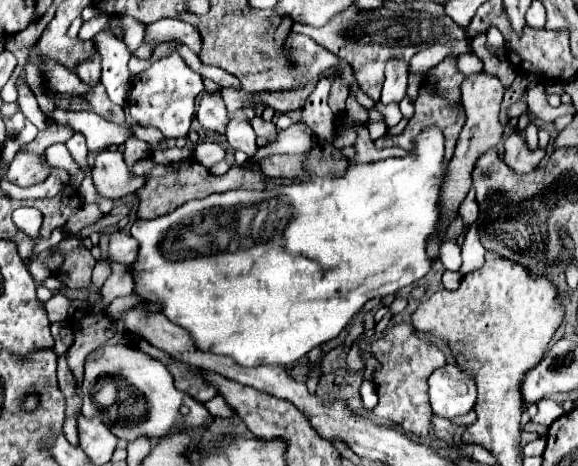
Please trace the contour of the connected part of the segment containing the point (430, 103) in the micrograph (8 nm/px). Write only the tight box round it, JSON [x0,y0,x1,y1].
[382,80,466,158]

